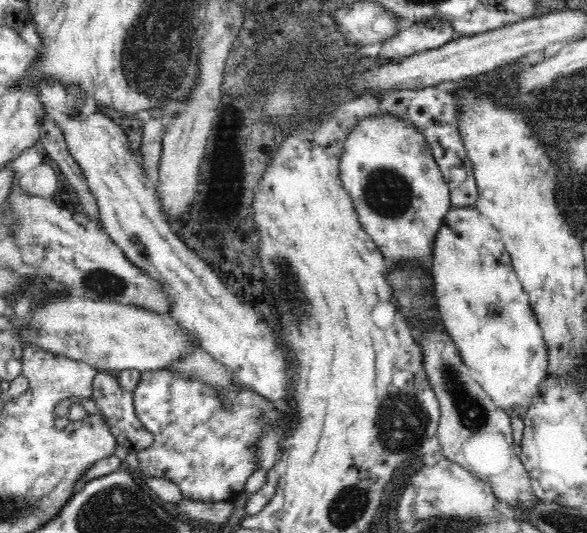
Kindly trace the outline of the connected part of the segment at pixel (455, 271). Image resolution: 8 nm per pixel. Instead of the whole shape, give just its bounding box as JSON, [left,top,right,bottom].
[431,207,549,419]

